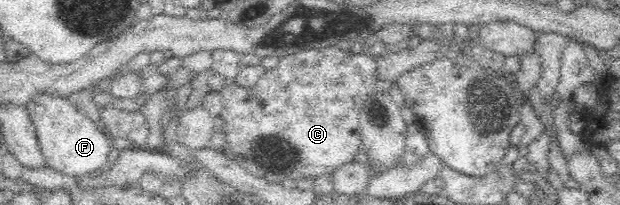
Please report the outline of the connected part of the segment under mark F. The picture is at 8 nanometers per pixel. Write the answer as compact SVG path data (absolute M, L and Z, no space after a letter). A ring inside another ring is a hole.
M42 91L25 106L45 158L45 164L70 177L97 176L108 169L117 152L118 143L95 126L80 107L72 105L68 97Z

